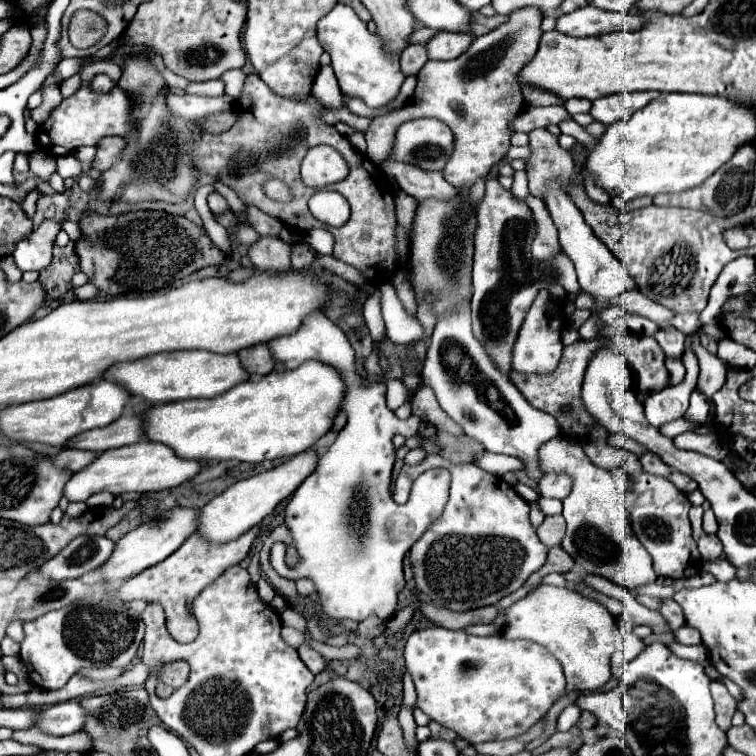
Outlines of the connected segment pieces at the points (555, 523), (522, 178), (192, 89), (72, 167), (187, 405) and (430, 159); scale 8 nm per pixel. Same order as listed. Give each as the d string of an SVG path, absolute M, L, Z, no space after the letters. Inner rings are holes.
M562 514L546 516L546 520L538 526L538 538L540 538L540 542L544 542L548 548L560 544L564 534L566 534L566 522L564 522L564 516L562 516Z
M524 170L515 171L511 192L515 196L515 198L518 198L523 201L526 200L526 196L530 194L528 188L527 174Z
M214 80L214 82L202 82L202 84L194 84L190 82L186 88L188 94L196 94L196 96L222 96L224 94L224 82L222 80Z
M60 156L58 158L58 174L66 178L78 178L82 174L82 162L76 156Z
M310 360L296 370L270 372L242 382L218 398L194 398L152 406L144 412L148 440L168 444L188 460L238 460L258 464L312 448L330 432L344 400L344 380L330 364Z
M416 118L416 120L404 122L398 128L392 154L386 160L414 164L414 166L424 168L424 170L442 170L446 166L452 150L454 150L454 138L452 138L450 128L444 122L440 122L436 118Z

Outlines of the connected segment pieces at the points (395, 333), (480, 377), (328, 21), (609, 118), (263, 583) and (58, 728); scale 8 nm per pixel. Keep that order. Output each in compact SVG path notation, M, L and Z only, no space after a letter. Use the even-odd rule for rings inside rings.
M390 282L380 286L380 300L382 300L388 338L396 344L418 342L422 338L422 326L416 318L412 318L404 310L404 306L398 300L398 296L394 292L394 286Z
M460 304L454 312L444 314L430 338L422 380L434 390L442 410L458 422L466 436L480 442L488 452L508 454L526 464L526 474L534 480L544 476L538 464L538 448L558 436L558 420L528 404L518 388L498 372L482 344L472 334L470 304ZM466 378L466 380L456 380Z
M336 4L320 22L318 22L318 40L322 48L332 56L332 68L338 78L340 90L346 96L362 98L370 108L380 108L398 96L398 90L404 82L404 74L398 70L400 56L388 56L382 50L382 40L376 34L370 34L366 22L358 20L346 4Z
M634 92L634 94L614 94L602 96L602 100L594 100L590 114L594 120L602 124L612 124L616 120L630 118L636 110L644 108L650 100L654 100L660 92Z
M260 578L260 582L256 584L256 588L258 588L258 596L260 596L260 600L266 600L266 604L276 596L274 588L268 584L266 578Z
M68 700L62 704L48 706L42 710L42 716L38 720L38 728L46 734L54 736L64 736L64 734L74 734L84 728L88 712L82 708L78 700Z

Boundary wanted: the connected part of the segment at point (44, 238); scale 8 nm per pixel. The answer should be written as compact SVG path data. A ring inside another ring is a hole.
M44 220L28 238L20 240L16 250L12 252L16 266L22 272L26 270L42 272L44 268L48 268L48 264L52 262L52 246L58 230L60 222Z

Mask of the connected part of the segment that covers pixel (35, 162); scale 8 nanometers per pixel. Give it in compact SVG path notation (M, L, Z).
M32 152L30 154L30 170L40 178L40 180L50 180L50 176L56 172L56 158L50 156L48 152Z

